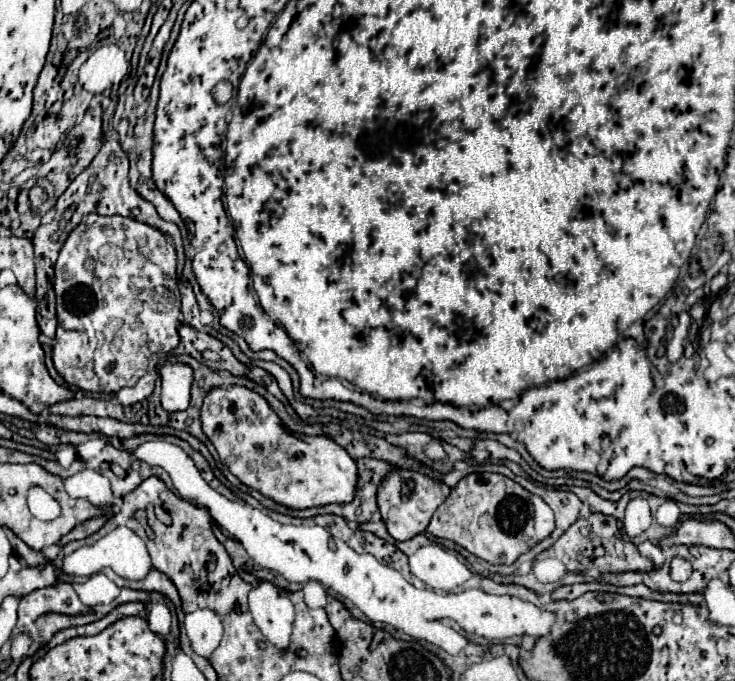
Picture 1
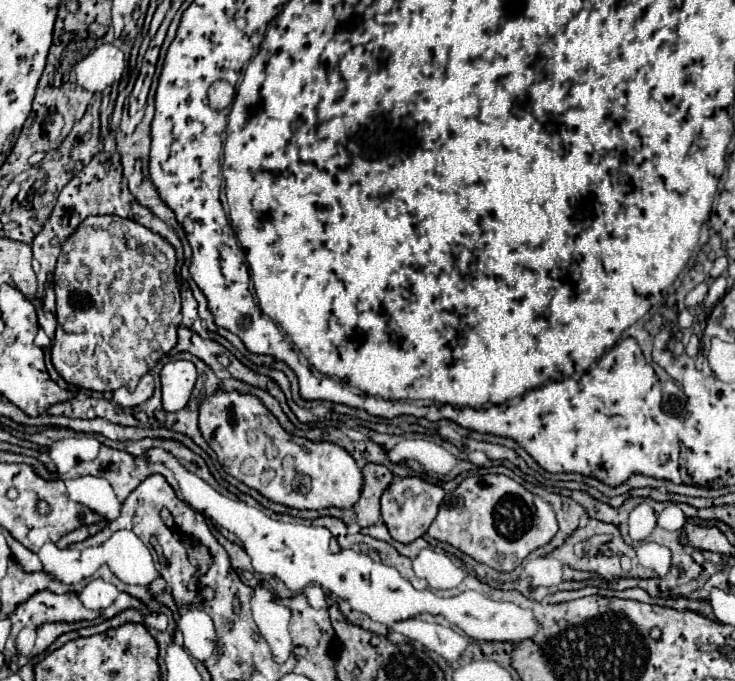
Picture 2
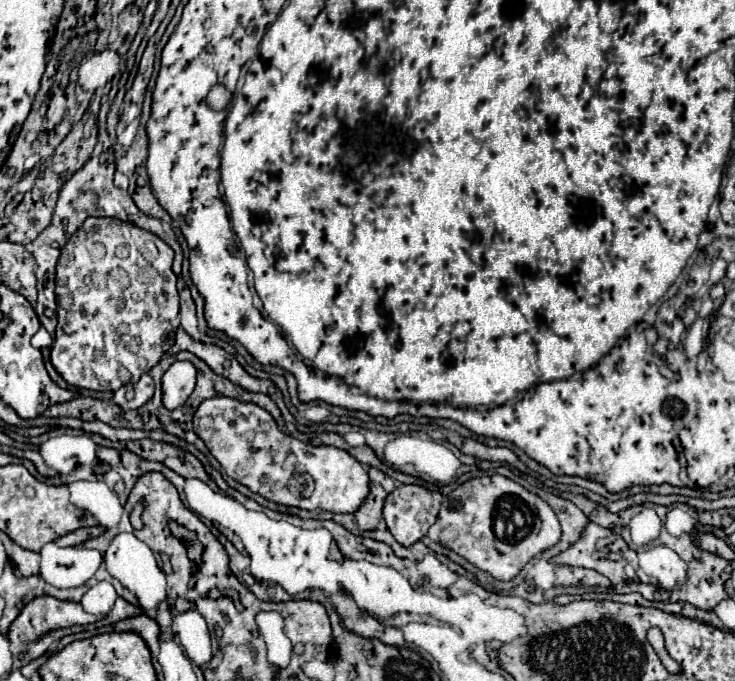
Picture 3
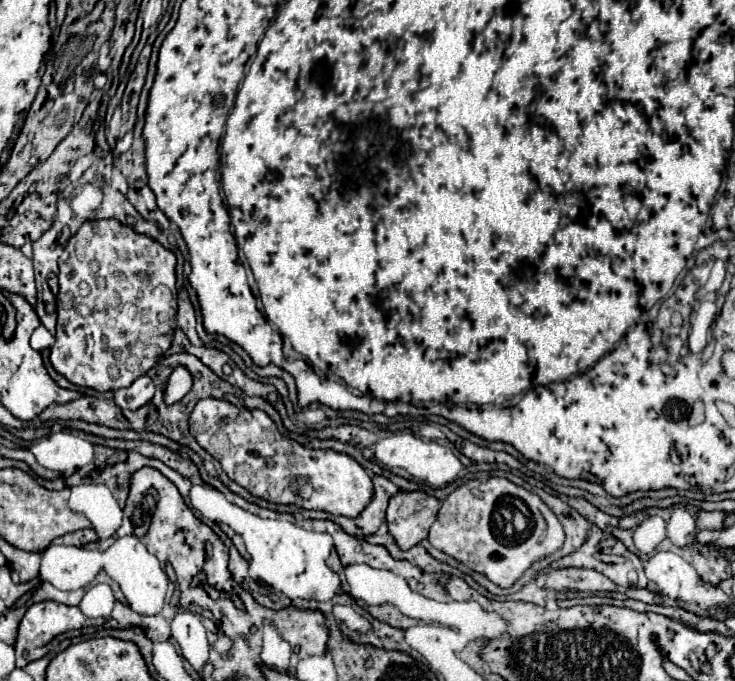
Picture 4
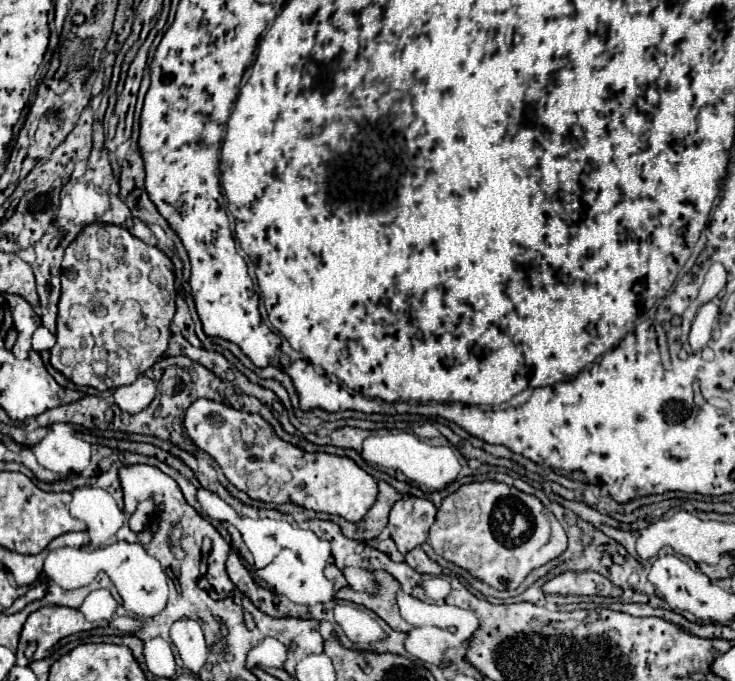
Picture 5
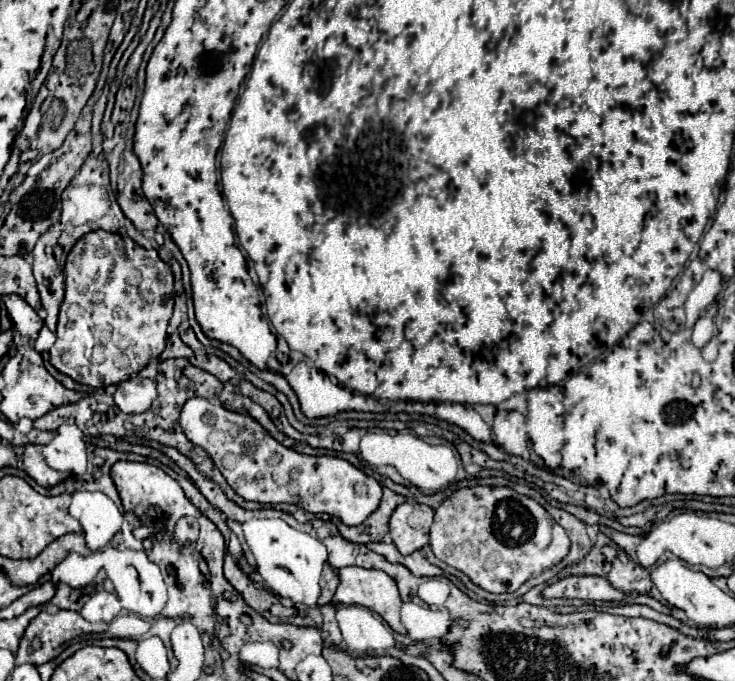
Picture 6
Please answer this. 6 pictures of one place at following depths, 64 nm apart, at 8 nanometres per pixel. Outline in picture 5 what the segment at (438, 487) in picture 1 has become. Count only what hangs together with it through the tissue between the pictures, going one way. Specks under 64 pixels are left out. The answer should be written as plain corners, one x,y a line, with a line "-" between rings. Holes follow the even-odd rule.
404,496
390,510
388,530
402,554
422,546
428,540
428,530
434,522
436,506
422,498

